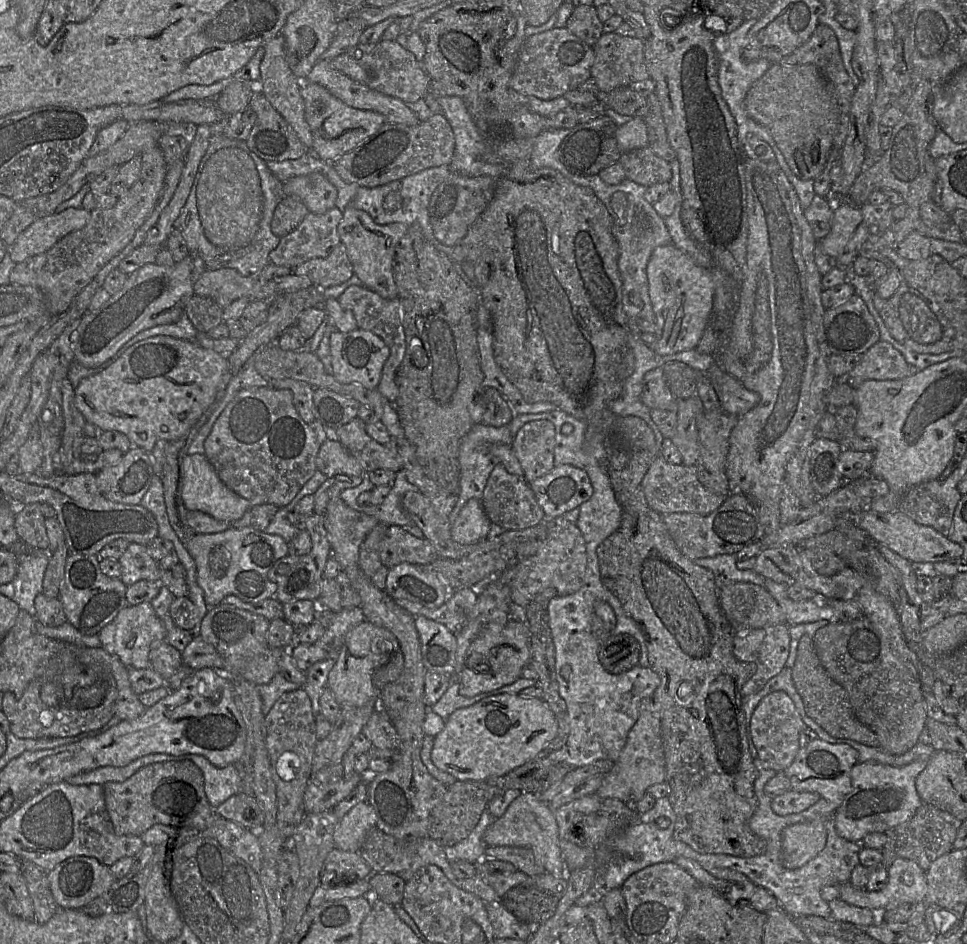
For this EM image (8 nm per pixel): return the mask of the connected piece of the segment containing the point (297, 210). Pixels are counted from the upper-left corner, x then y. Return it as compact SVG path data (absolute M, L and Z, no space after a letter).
M285 196L277 205L271 222L271 230L278 237L283 237L295 230L310 211L296 197Z

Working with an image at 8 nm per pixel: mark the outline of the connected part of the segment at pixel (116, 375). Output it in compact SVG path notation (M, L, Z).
M154 336L140 342L135 343L129 347L115 362L102 370L101 372L92 376L83 378L79 385L74 389L75 406L83 415L85 420L94 425L99 432L117 431L128 437L132 443L132 447L138 447L142 450L151 453L155 444L159 440L166 440L169 442L175 441L183 437L188 430L197 422L203 413L214 403L218 386L223 375L229 370L229 363L227 355L219 354L213 350L201 347L196 341L187 341L176 339L169 336Z

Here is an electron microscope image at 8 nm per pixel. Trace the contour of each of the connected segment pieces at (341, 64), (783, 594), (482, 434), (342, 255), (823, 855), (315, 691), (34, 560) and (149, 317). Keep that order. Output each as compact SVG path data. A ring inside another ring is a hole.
M380 40L375 44L358 44L330 60L331 65L351 79L405 103L424 99L429 93L429 76L422 63L396 40Z
M765 579L764 583L765 588L784 611L788 626L818 620L839 621L837 620L837 611L827 605L829 599L823 595L816 595L813 599L794 601L787 595L787 584L776 583L770 579Z
M475 424L462 438L458 452L458 461L460 465L459 496L449 516L451 525L468 500L476 498L482 501L488 478L494 467L499 463L499 459L490 452L491 445L495 443L511 445L512 441L513 436L508 426L495 427L484 424Z
M342 242L328 256L310 259L297 266L293 272L308 277L314 286L321 289L340 285L354 274L353 265Z
M758 758L754 762L759 771L754 782L757 807L750 818L749 827L754 834L766 841L767 848L765 853L744 858L726 854L703 854L696 852L696 859L679 857L674 863L692 875L699 884L711 887L719 893L722 893L728 887L729 882L716 878L710 873L710 870L734 869L746 875L755 885L766 888L778 900L781 909L791 917L815 915L829 918L829 915L831 917L831 911L828 902L821 897L821 890L826 885L849 882L852 870L860 864L858 855L862 846L860 843L850 842L837 834L834 826L833 806L824 798L820 797L814 805L803 812L786 816L776 815L771 808L771 799L765 795L764 787L769 777L774 777L777 771L764 768ZM816 819L827 819L827 841L824 849L800 868L785 868L781 861L781 835L783 830L790 825Z
M339 652L330 653L327 658L313 664L306 672L307 679L303 688L309 695L315 717L321 713L321 697L328 687L328 676L338 656Z
M32 549L16 556L19 566L11 582L14 587L12 600L21 610L36 618L34 600L38 594L43 593L43 578L49 562L49 553Z
M189 253L172 266L147 263L128 275L123 288L111 295L102 307L86 312L71 335L74 361L86 368L96 368L111 359L119 349L139 332L176 323L185 312L187 301L194 296L194 284L207 270L204 261Z

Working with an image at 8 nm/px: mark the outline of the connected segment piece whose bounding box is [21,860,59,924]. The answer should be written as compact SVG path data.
M21 861L21 874L33 902L35 921L45 924L59 909L50 890L47 872L30 861Z

